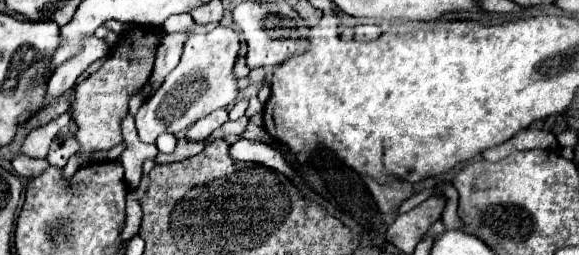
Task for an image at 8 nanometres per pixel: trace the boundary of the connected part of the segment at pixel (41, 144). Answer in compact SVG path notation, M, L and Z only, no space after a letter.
M65 112L65 114L61 114L57 120L53 120L51 124L33 130L33 132L27 136L27 140L23 142L21 152L27 154L27 156L31 156L31 158L45 158L45 156L49 154L49 146L51 146L53 138L59 134L59 130L61 130L63 126L69 124L69 118L71 118L69 112Z

